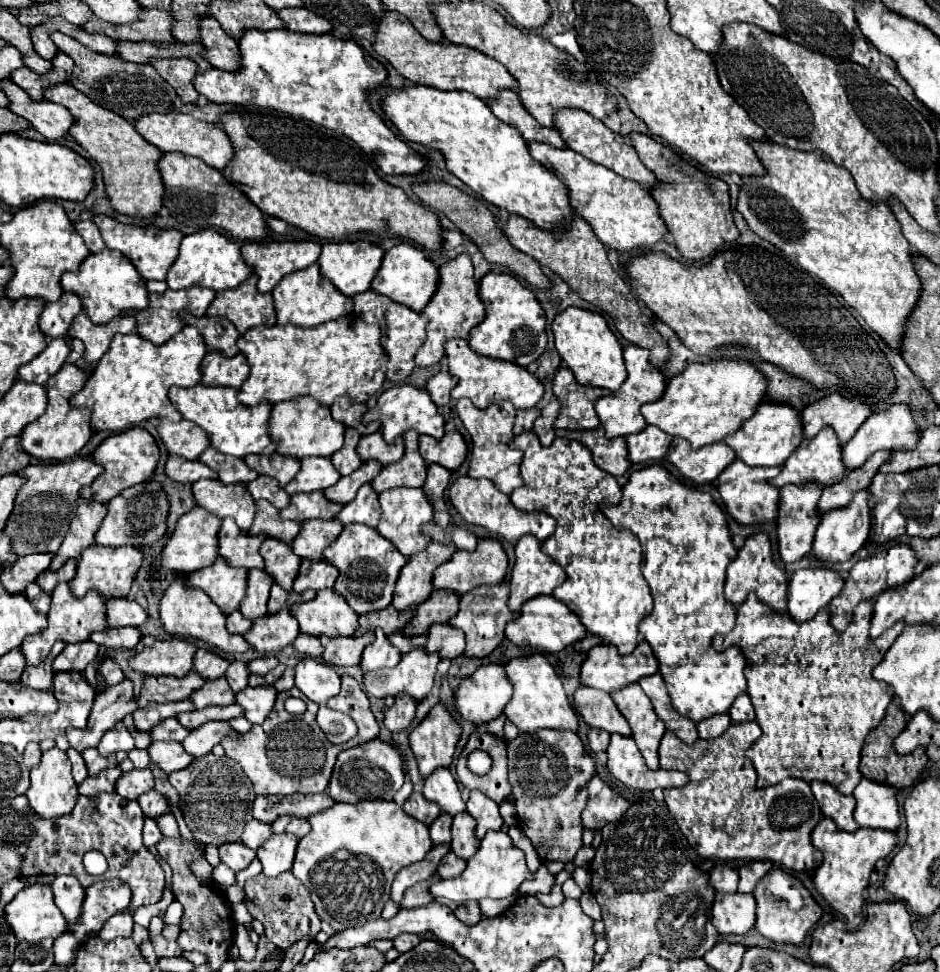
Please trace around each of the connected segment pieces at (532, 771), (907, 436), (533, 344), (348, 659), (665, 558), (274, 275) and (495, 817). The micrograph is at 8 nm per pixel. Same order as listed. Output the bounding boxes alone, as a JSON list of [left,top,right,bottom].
[[507,729,595,861],[843,403,921,469],[469,273,547,367],[319,637,365,667],[607,465,747,723],[241,241,319,293],[467,791,503,839]]

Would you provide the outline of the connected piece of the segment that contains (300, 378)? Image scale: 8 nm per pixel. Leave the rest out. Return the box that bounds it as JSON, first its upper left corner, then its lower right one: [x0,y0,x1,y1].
[237,315,387,405]

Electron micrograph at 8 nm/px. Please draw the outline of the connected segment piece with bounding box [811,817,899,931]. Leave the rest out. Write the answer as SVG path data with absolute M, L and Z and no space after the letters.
M821 817L819 825L811 833L811 839L813 845L819 851L823 851L823 863L813 877L815 888L835 911L839 911L845 917L847 929L853 931L863 923L863 891L869 883L869 875L875 869L875 863L895 849L895 845L899 843L897 833L887 829L863 827L859 827L853 833L847 833L839 829L835 821L831 821L831 817Z

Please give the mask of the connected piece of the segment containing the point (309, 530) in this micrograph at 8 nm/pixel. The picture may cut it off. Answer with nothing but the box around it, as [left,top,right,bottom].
[291,519,343,561]

